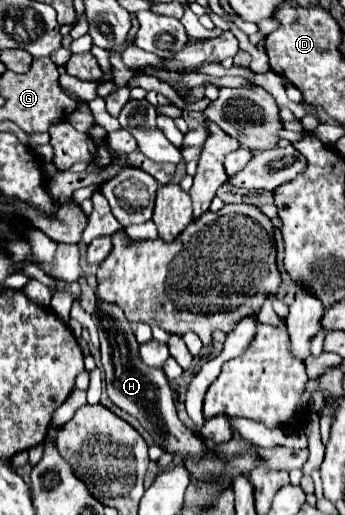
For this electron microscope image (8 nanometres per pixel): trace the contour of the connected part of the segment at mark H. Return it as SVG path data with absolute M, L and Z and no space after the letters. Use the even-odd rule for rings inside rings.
M99 303L97 311L91 315L101 339L101 363L107 381L107 393L115 405L123 411L135 415L139 423L153 435L157 445L163 445L167 451L175 453L175 461L189 461L191 457L199 457L203 453L203 443L179 421L173 393L163 369L147 367L139 357L139 343L131 329L131 323L125 319L123 311L115 303Z

